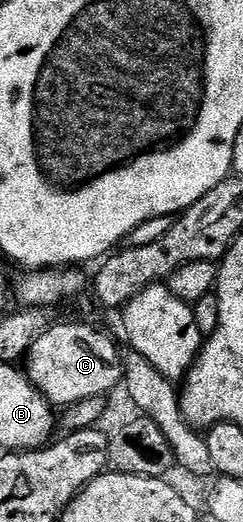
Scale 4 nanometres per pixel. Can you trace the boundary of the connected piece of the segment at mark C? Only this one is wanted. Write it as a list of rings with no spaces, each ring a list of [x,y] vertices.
[[[54,323],[41,337],[31,346],[27,357],[27,375],[29,381],[47,397],[54,409],[64,410],[73,404],[83,402],[87,398],[96,396],[108,397],[108,392],[120,389],[125,375],[125,365],[123,363],[123,351],[119,345],[113,341],[113,336],[109,332],[104,332],[101,328],[92,328],[89,324],[57,324]]]

